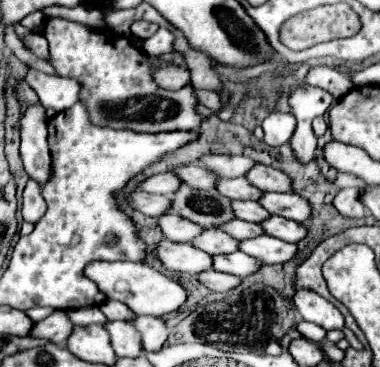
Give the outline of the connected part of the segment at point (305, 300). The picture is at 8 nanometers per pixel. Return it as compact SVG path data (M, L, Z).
M300 287L294 293L294 305L296 305L296 309L298 309L298 313L300 313L300 317L304 321L316 323L316 325L320 325L326 331L340 329L340 331L344 332L345 338L351 347L357 350L362 349L362 344L354 333L346 329L342 313L330 301L326 301L324 297L320 297L318 293Z

